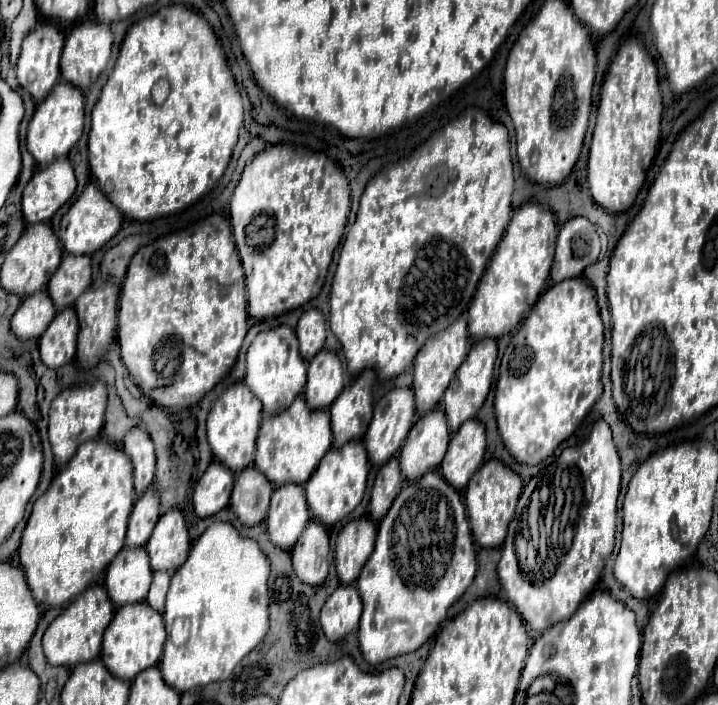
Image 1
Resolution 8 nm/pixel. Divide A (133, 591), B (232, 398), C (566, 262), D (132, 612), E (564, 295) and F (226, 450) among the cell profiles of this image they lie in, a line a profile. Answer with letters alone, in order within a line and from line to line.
A
B F
C
D
E

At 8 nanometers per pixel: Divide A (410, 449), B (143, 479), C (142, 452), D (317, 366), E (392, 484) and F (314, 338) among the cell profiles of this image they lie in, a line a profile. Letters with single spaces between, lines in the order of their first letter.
A
B C
D
E
F

